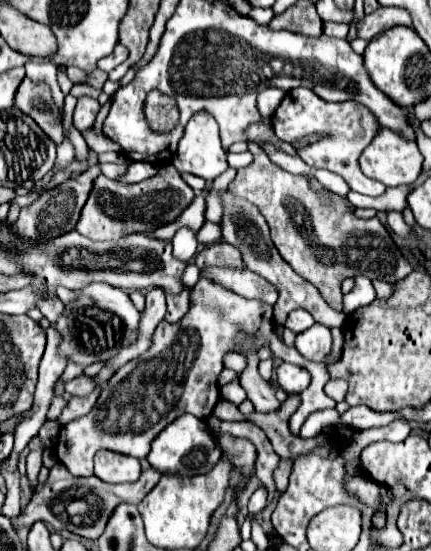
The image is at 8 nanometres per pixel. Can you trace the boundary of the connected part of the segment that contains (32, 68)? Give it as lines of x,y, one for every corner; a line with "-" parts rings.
28,62
26,66
26,76
32,80
32,82
44,82
50,86
52,90
52,98
54,98
54,104
58,106
60,110
60,118
64,122
64,94
60,90
57,82
57,66
54,66
52,62

